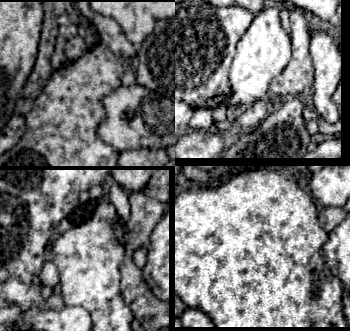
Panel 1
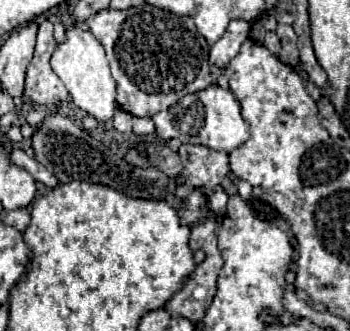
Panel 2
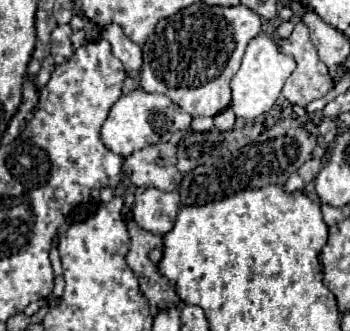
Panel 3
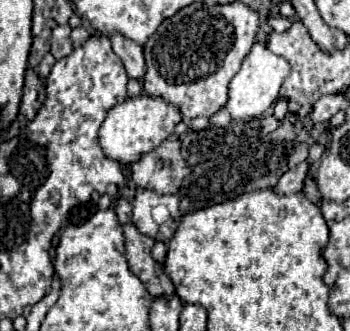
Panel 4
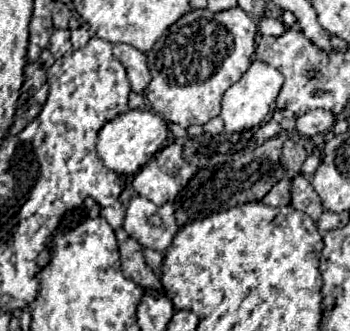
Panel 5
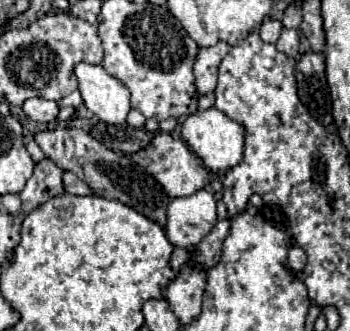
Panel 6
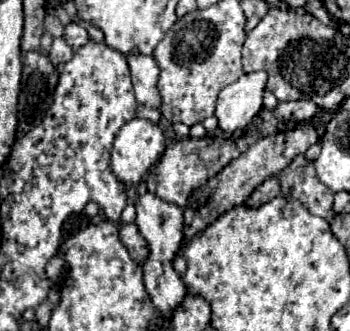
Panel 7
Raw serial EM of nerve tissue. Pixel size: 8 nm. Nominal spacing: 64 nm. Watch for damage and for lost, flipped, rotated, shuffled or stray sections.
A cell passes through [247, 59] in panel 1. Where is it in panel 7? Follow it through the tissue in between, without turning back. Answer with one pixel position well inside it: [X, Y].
[240, 102]

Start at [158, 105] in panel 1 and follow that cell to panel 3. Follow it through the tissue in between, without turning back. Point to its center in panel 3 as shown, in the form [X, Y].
[139, 120]

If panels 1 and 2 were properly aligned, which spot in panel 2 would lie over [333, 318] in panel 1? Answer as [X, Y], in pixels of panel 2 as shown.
[16, 323]

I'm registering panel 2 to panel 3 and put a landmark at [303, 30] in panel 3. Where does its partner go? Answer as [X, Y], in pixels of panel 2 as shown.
[46, 30]

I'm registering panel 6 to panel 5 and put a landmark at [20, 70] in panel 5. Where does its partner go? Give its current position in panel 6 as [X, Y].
[328, 69]

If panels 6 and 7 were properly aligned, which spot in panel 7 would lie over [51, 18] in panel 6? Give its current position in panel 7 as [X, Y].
[296, 21]

